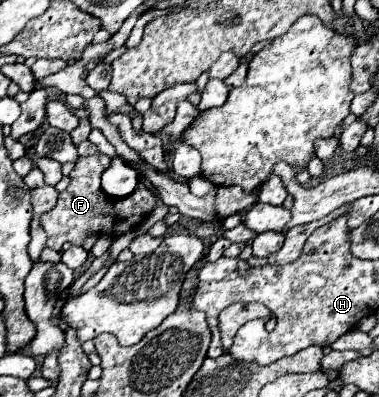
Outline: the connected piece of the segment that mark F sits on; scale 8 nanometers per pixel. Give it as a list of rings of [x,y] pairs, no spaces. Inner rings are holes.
[[[95,153],[91,157],[79,157],[75,169],[71,171],[71,183],[69,187],[59,195],[57,207],[41,215],[41,225],[47,233],[47,247],[59,251],[63,243],[71,245],[83,245],[85,235],[93,229],[97,233],[107,233],[107,235],[123,235],[127,231],[133,231],[135,227],[141,225],[141,221],[149,215],[149,211],[155,207],[155,195],[139,183],[137,189],[125,197],[125,199],[111,199],[103,197],[101,191],[101,175],[109,167],[109,157],[103,153]]]

